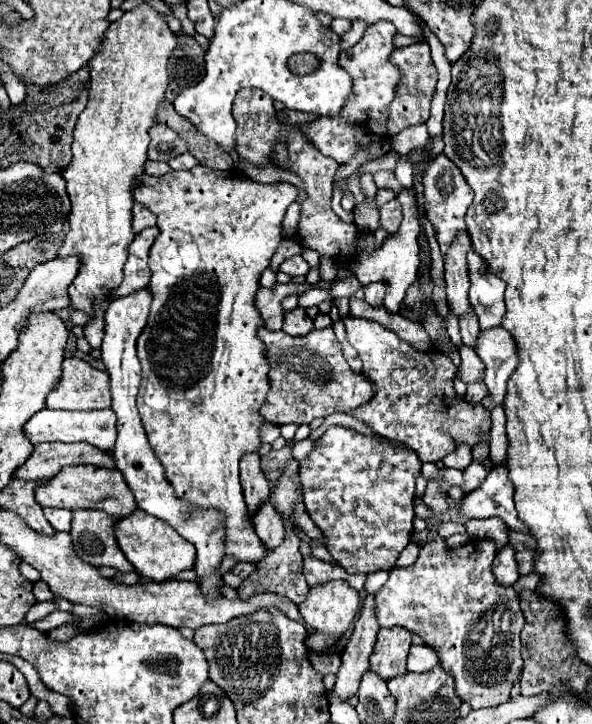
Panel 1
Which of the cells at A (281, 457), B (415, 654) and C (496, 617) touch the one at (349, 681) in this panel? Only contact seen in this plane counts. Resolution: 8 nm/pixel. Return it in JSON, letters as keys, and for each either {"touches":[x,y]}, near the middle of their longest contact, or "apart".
{"A":"apart","B":"apart","C":{"touches":[374,613]}}

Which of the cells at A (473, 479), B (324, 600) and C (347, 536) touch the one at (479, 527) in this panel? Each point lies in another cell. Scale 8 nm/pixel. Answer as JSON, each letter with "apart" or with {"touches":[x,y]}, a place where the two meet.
{"A":"apart","B":"apart","C":"apart"}

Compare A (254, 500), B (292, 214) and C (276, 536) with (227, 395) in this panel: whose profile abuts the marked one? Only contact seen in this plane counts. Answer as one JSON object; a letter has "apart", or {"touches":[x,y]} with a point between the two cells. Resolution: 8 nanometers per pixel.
{"A":{"touches":[240,481]},"B":{"touches":[284,217]},"C":{"touches":[258,535]}}

